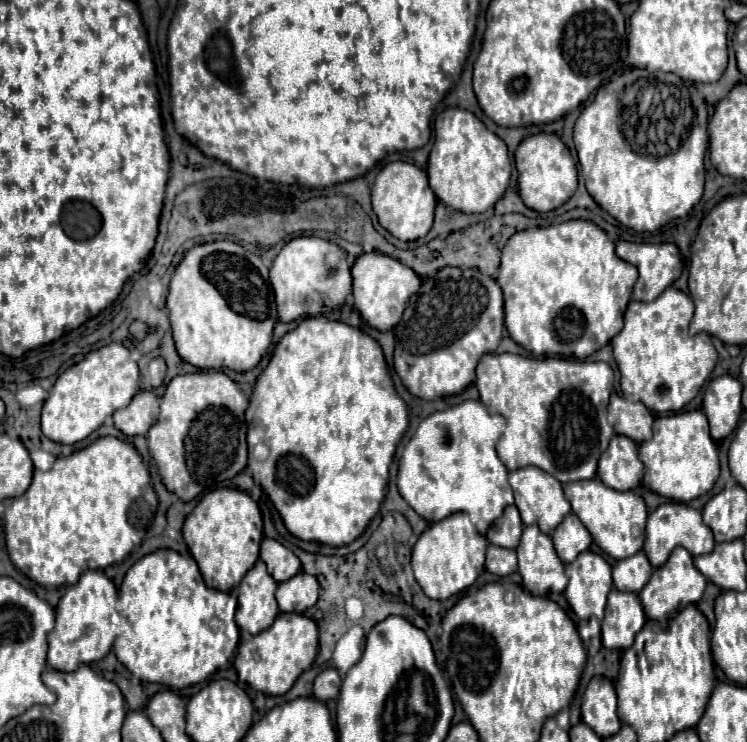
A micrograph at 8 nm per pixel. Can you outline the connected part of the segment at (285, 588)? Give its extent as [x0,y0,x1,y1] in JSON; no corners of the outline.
[277,572,319,612]

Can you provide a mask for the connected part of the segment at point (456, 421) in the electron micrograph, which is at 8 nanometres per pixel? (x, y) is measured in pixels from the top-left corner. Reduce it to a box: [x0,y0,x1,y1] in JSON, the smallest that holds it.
[397,400,513,534]

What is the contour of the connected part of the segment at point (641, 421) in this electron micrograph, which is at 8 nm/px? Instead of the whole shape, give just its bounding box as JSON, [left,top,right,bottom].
[607,394,655,444]

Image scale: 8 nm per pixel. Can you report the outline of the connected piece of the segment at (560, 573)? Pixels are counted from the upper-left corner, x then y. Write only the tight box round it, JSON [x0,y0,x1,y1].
[515,524,567,596]

